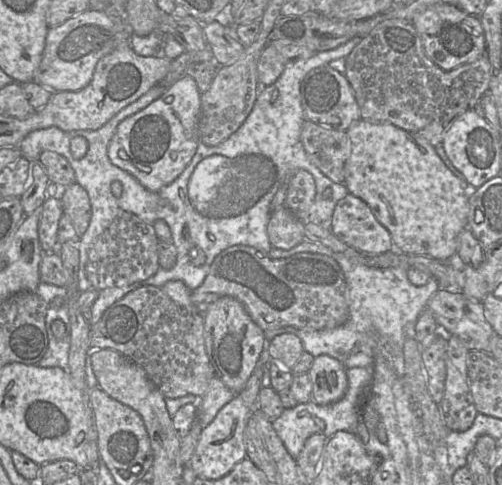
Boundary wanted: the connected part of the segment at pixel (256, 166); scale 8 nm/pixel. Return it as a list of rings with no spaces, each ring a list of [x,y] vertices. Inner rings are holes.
[[[354,37],[334,49],[317,52],[309,59],[286,64],[286,68],[274,84],[261,88],[251,113],[238,130],[215,146],[207,146],[200,142],[184,171],[159,191],[146,189],[130,173],[115,166],[108,158],[107,149],[117,126],[124,119],[144,109],[162,95],[165,87],[161,84],[153,86],[97,130],[67,132],[57,127],[48,127],[32,131],[20,141],[18,147],[22,156],[31,162],[37,162],[40,154],[46,150],[65,157],[75,173],[75,182],[82,186],[89,196],[91,219],[87,230],[78,240],[79,292],[92,288],[85,271],[91,246],[118,215],[129,212],[149,224],[162,219],[170,228],[172,243],[177,251],[175,266],[170,270],[160,267],[154,275],[141,282],[99,291],[90,309],[91,321],[88,322],[90,325],[99,321],[105,310],[117,300],[141,286],[152,285],[161,288],[168,281],[180,280],[189,290],[196,289],[203,283],[214,258],[231,246],[247,245],[268,254],[272,249],[267,234],[271,215],[270,203],[285,178],[289,182],[298,170],[308,171],[313,176],[316,186],[308,219],[301,221],[320,224],[318,226],[328,229],[337,202],[348,195],[349,191],[344,184],[335,183],[325,176],[309,160],[305,152],[300,138],[302,124],[306,119],[301,104],[300,86],[309,71],[327,65],[335,59],[346,58],[361,39]],[[77,136],[85,138],[88,143],[87,152],[80,159],[73,158],[70,152],[70,142]],[[116,181],[122,184],[123,191],[120,197],[115,197],[111,190],[112,184]],[[326,189],[331,189],[331,196],[327,199],[323,197]],[[194,247],[199,247],[205,253],[206,261],[203,265],[196,266],[192,263],[190,251]]]

